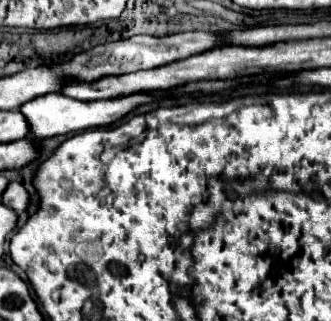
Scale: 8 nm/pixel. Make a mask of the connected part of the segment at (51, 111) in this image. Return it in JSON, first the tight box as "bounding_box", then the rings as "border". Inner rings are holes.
{"bounding_box":[20,92,166,138],"border":[[[58,92],[54,94],[44,94],[38,96],[36,100],[28,100],[26,104],[20,106],[20,112],[24,114],[28,128],[32,136],[36,138],[50,138],[58,134],[72,134],[72,132],[82,132],[88,128],[100,128],[100,126],[110,126],[122,116],[126,116],[130,110],[134,110],[140,104],[148,104],[154,100],[162,100],[166,96],[148,96],[148,94],[130,94],[124,98],[112,98],[112,100],[94,100],[94,102],[82,102],[74,100],[68,96],[60,96]]]}

